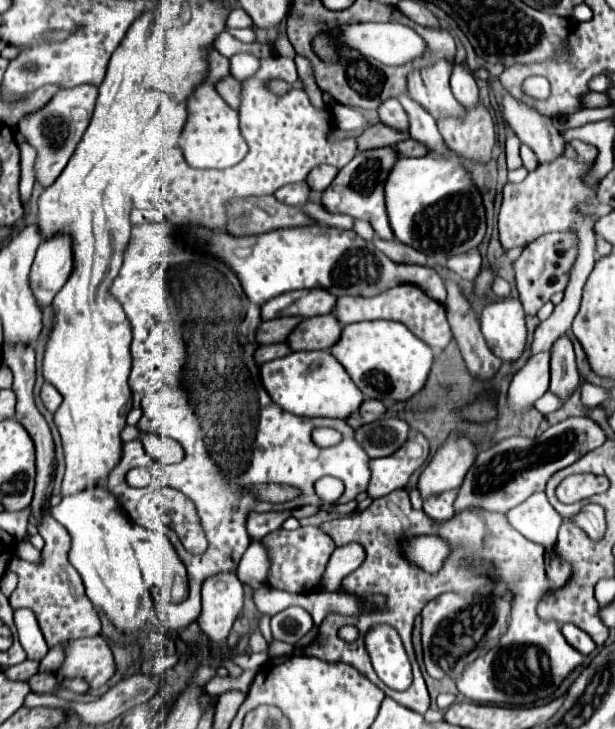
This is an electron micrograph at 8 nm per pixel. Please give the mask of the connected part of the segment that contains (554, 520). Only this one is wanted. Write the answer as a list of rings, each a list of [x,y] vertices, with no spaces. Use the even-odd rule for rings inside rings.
[[[537,492],[529,496],[525,502],[509,510],[507,516],[511,526],[527,538],[549,542],[549,546],[553,546],[563,520],[545,495],[545,492]]]

